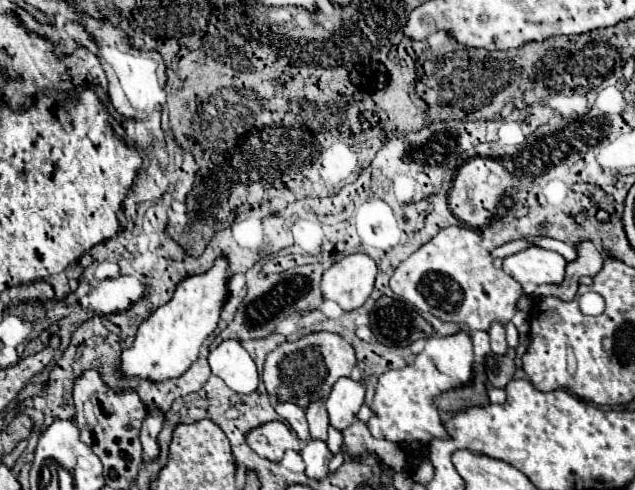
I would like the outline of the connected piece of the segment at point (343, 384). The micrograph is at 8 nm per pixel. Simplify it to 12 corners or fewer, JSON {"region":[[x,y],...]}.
{"region":[[340,378],[326,400],[344,430],[364,404],[366,378]]}

